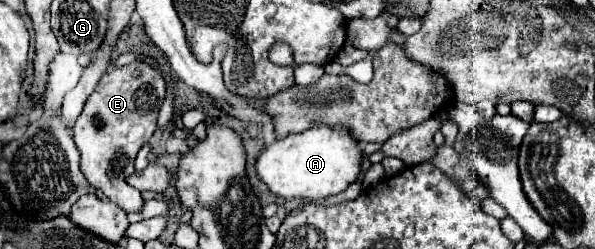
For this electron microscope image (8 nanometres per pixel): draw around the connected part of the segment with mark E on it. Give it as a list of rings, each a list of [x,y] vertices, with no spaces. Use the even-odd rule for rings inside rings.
[[[144,62],[112,68],[102,76],[96,90],[88,96],[82,114],[74,124],[74,144],[80,152],[82,174],[96,190],[102,190],[110,202],[118,204],[126,212],[138,212],[144,204],[142,194],[128,186],[126,178],[134,172],[138,150],[156,130],[156,118],[164,96],[166,82],[160,70]]]

